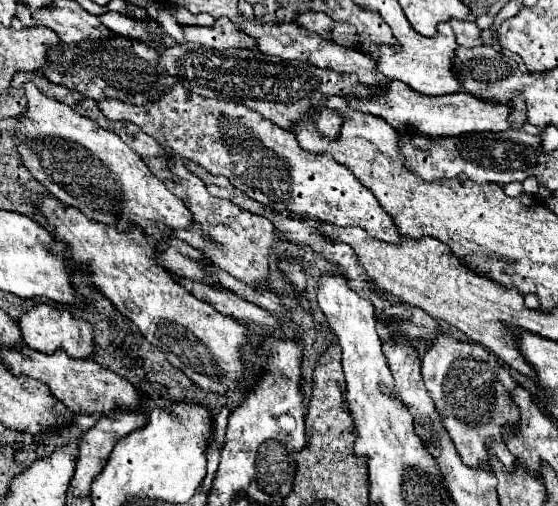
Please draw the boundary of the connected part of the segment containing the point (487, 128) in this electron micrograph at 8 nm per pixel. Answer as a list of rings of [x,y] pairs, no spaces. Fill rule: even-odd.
[[[391,80],[383,92],[377,92],[371,100],[349,98],[349,106],[361,112],[369,112],[385,118],[395,130],[413,130],[423,136],[461,136],[469,132],[507,132],[511,130],[509,114],[511,106],[497,106],[493,102],[481,102],[469,92],[457,92],[449,96],[425,96],[399,80]]]

